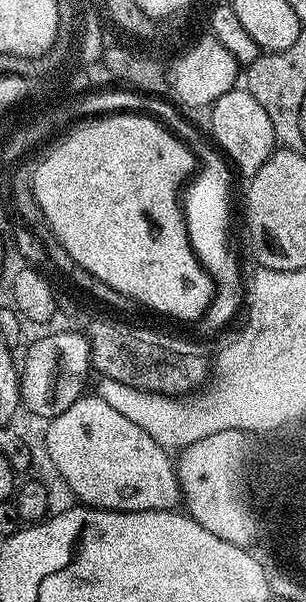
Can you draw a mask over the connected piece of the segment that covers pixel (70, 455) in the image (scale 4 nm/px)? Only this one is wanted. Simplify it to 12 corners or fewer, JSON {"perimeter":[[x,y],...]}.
{"perimeter":[[95,393],[51,419],[81,504],[170,511],[173,456]]}

